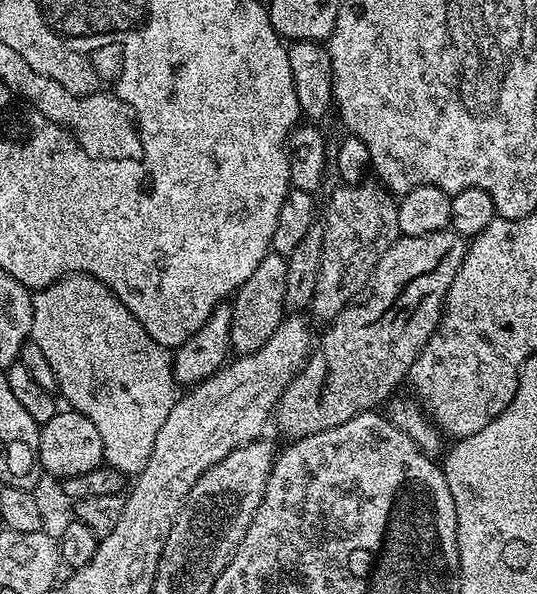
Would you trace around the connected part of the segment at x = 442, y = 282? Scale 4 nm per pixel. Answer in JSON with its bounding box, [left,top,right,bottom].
[273,228,468,440]

